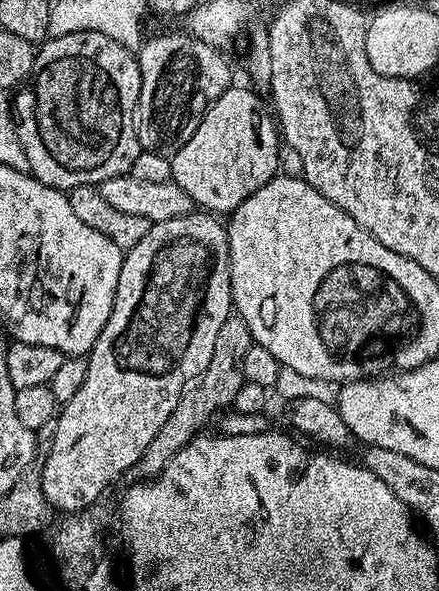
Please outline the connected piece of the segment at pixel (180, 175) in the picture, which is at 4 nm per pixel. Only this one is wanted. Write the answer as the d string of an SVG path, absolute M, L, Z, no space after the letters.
M231 85L226 89L219 98L212 103L203 117L199 121L199 129L191 133L191 141L183 145L171 157L173 165L172 182L179 185L189 197L193 199L198 208L204 209L209 213L232 213L255 189L267 185L278 174L277 162L281 159L283 152L283 140L279 134L279 124L271 110L270 104L265 103L252 91L254 88L237 87Z

